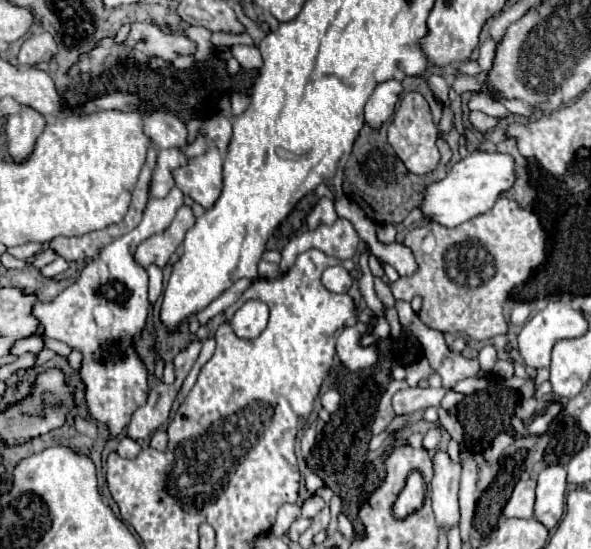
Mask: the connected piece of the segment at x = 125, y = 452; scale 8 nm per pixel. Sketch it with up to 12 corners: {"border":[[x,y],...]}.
{"border":[[128,436],[120,440],[116,452],[122,458],[136,458],[140,444]]}

